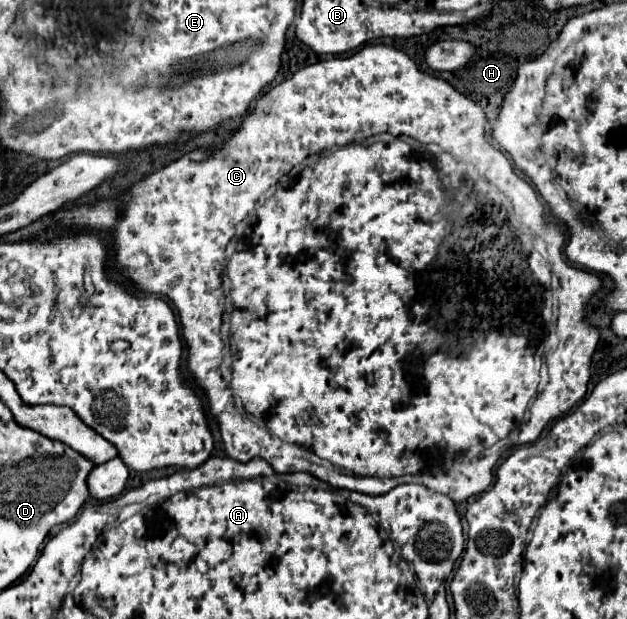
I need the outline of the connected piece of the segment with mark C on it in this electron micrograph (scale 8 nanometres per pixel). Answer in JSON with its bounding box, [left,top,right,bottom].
[53,45,603,503]

